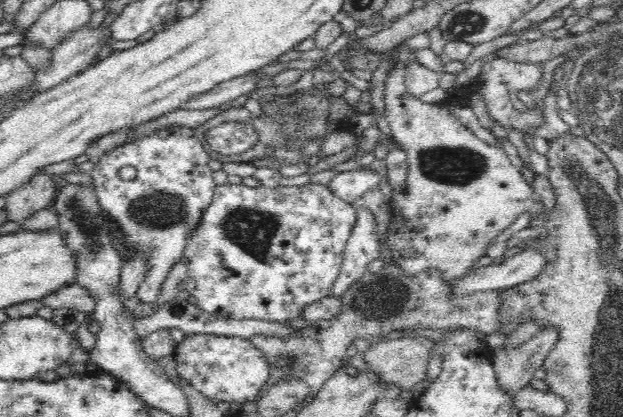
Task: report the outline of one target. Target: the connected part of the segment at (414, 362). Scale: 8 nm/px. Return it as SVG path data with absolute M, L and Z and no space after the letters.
M404 336L391 340L377 339L371 342L369 348L363 353L363 358L369 370L379 376L381 382L394 385L396 390L405 391L425 379L433 348L434 341L421 336L414 338Z

